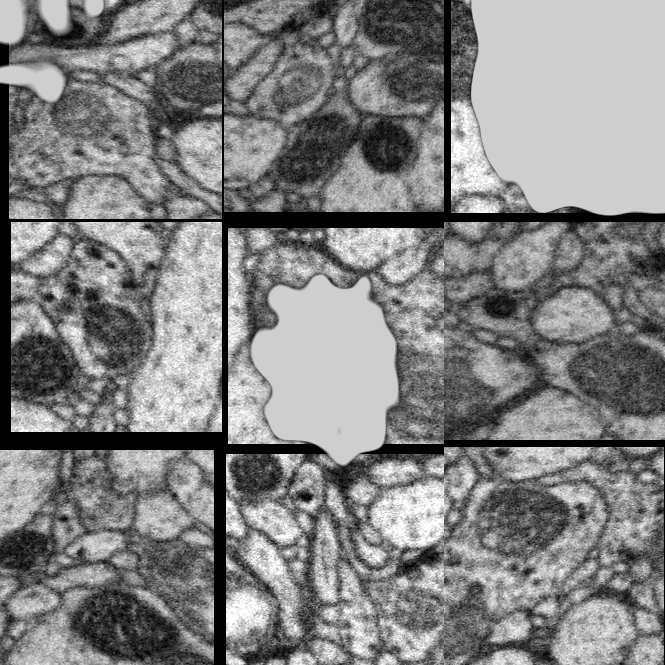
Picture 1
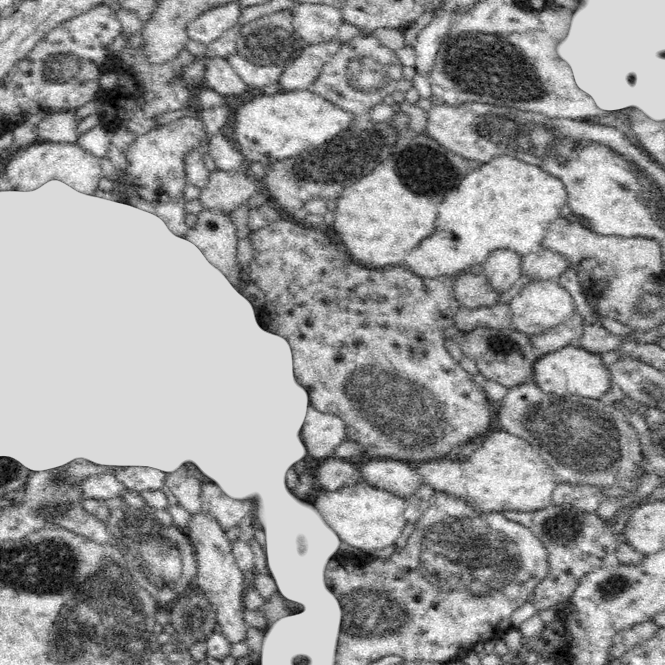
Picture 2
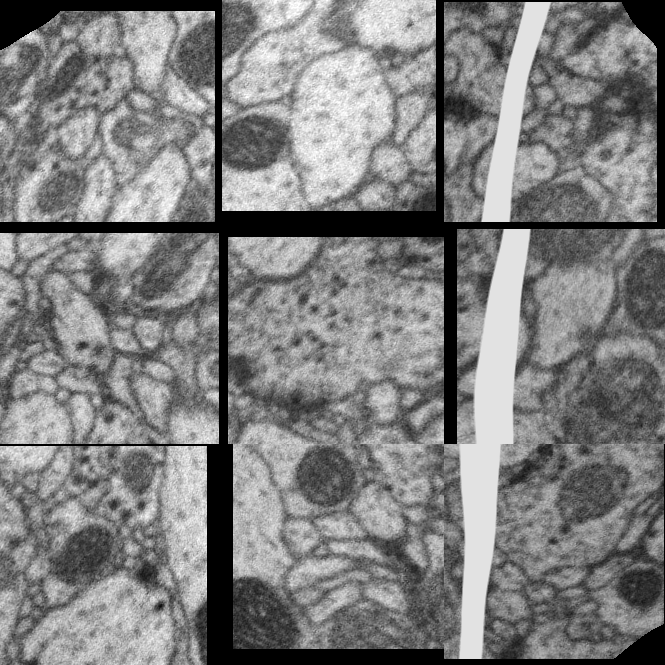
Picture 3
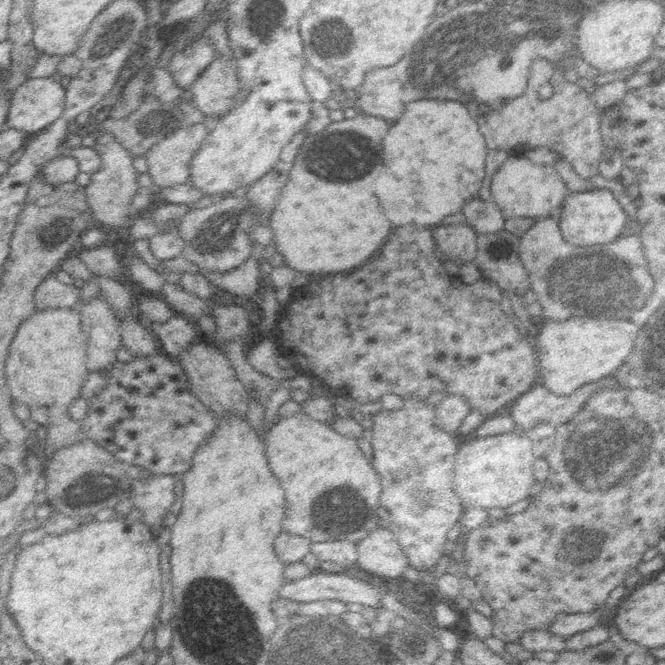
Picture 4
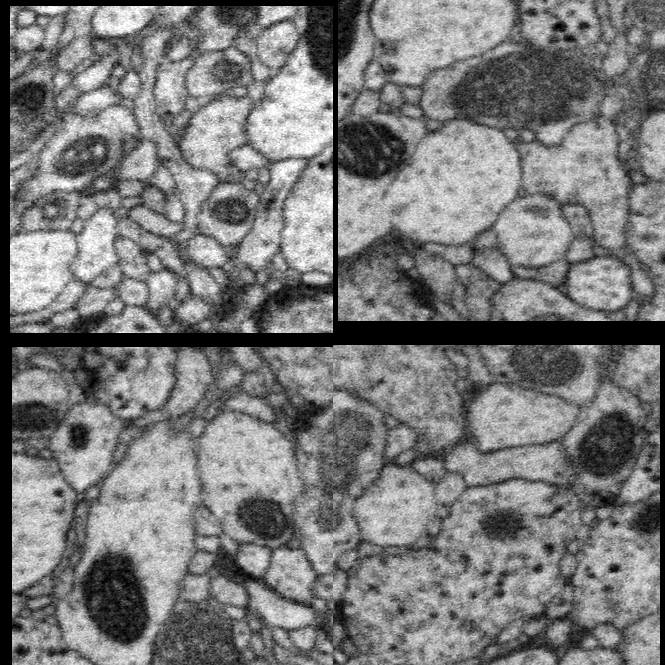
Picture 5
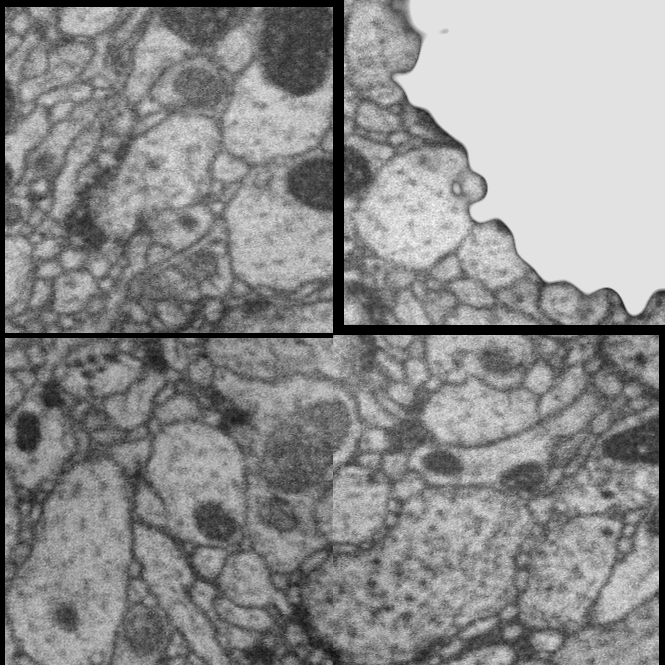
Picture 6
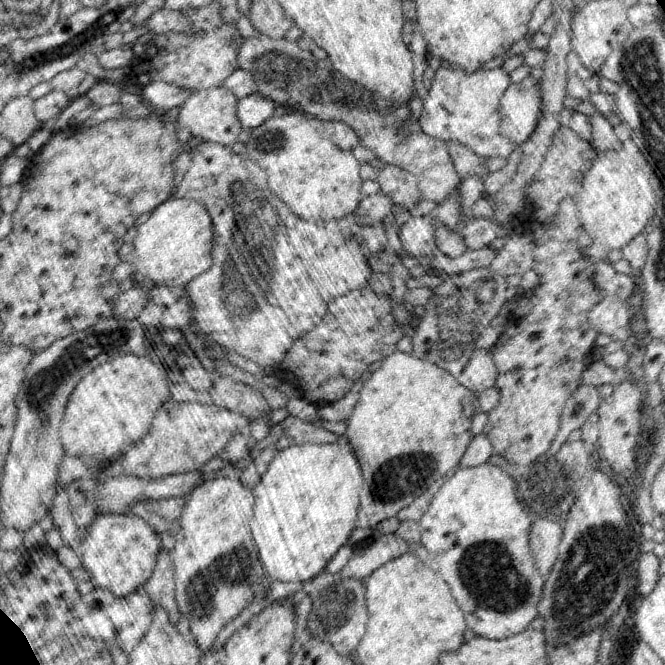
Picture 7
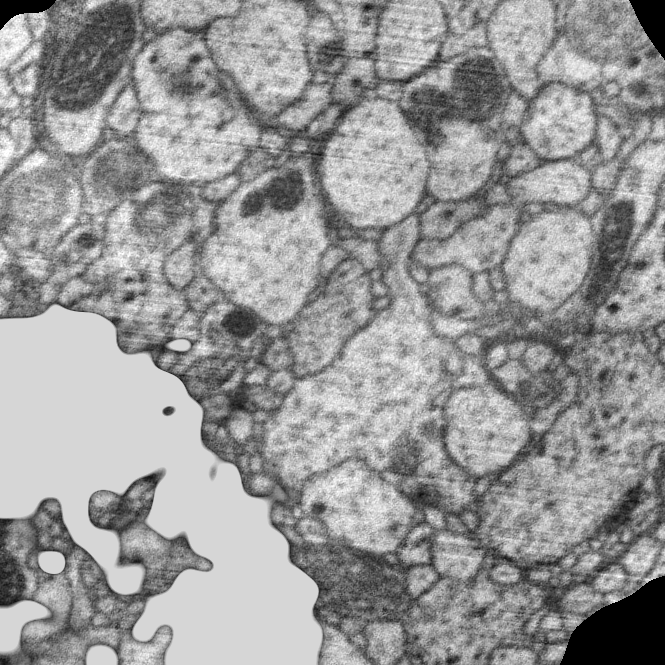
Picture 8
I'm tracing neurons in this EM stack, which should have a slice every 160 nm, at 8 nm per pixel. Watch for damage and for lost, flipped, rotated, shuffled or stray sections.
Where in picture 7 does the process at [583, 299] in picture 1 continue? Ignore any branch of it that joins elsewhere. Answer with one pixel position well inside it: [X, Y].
[119, 554]

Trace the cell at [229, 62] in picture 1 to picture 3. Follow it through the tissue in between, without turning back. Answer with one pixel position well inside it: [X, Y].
[75, 136]

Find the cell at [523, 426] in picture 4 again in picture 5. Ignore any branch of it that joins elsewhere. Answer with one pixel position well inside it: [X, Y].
[546, 464]

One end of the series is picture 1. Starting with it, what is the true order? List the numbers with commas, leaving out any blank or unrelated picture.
1, 2, 3, 4, 5, 6, 7, 8

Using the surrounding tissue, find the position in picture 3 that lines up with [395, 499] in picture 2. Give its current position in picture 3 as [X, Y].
[526, 415]

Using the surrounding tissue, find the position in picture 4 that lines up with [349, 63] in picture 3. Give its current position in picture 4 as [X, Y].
[442, 104]

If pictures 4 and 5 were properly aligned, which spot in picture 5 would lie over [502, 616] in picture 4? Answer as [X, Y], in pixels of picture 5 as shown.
[354, 650]

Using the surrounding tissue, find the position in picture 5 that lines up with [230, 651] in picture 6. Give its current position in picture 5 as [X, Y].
[285, 653]

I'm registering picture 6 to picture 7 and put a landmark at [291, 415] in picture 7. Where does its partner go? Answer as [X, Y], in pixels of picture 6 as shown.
[384, 298]

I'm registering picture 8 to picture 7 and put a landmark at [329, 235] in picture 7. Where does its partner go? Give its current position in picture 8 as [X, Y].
[326, 436]

